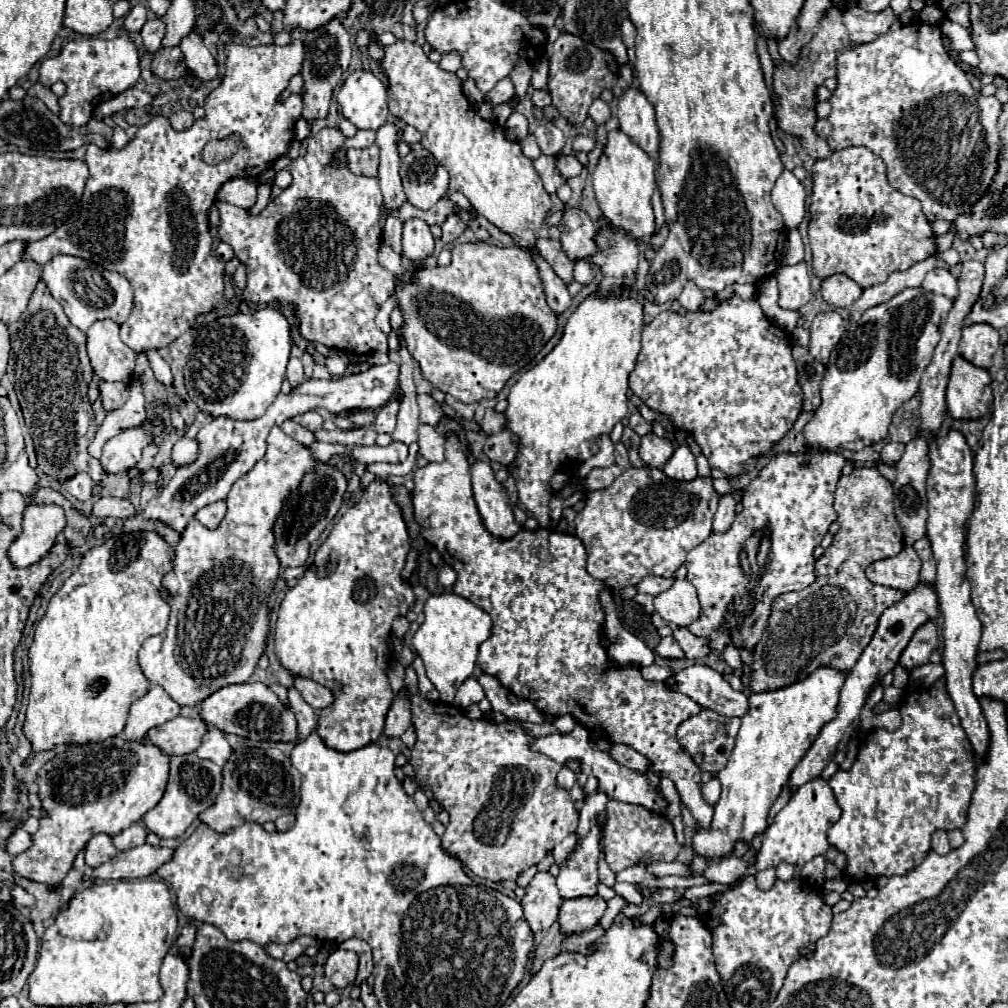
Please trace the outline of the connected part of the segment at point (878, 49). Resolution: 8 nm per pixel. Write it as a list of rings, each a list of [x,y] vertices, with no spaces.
[[[914,21],[880,35],[872,43],[840,53],[836,59],[838,87],[832,91],[832,113],[828,115],[832,125],[828,137],[830,149],[840,151],[862,145],[880,155],[888,167],[890,185],[904,195],[916,197],[930,223],[938,219],[954,223],[960,215],[972,213],[976,201],[982,199],[994,181],[1002,149],[998,131],[1002,103],[996,97],[984,97],[976,91],[942,43],[944,33],[938,25]]]

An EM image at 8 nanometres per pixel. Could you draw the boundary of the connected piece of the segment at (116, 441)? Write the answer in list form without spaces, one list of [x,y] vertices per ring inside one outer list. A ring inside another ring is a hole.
[[[156,419],[150,427],[134,427],[126,429],[112,439],[106,441],[102,449],[100,461],[104,463],[104,469],[108,473],[122,473],[126,469],[132,469],[140,461],[142,449],[152,441],[152,435],[160,433],[162,423]]]

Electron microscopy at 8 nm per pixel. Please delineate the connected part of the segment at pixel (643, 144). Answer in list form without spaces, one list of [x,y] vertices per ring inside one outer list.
[[[626,89],[618,103],[620,129],[642,149],[646,155],[658,163],[660,131],[654,119],[654,107],[642,95],[640,89]]]

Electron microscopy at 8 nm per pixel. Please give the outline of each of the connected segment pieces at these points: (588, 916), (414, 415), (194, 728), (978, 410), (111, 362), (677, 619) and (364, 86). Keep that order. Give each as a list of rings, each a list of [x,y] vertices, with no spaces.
[[[602,897],[596,899],[566,899],[562,901],[558,923],[564,935],[574,935],[592,929],[598,919],[604,915],[606,901]]]
[[[404,347],[398,351],[400,353],[400,379],[398,385],[402,389],[402,399],[400,399],[400,411],[398,411],[398,425],[396,431],[392,433],[394,441],[400,443],[414,443],[418,439],[418,403],[416,403],[416,387],[412,381],[414,373],[414,361],[404,351]]]
[[[178,715],[168,723],[148,731],[148,741],[158,745],[168,755],[186,755],[194,753],[200,747],[206,731],[208,725],[204,719],[190,719]]]
[[[956,355],[946,387],[948,413],[954,419],[978,419],[992,405],[990,373]]]
[[[112,319],[92,323],[86,331],[88,357],[94,373],[102,381],[130,381],[134,375],[136,353],[120,339],[120,325]]]
[[[674,579],[672,587],[654,597],[656,613],[678,627],[688,627],[700,615],[696,589],[688,579]]]
[[[352,71],[336,99],[342,115],[358,129],[378,131],[388,119],[386,85],[372,71]]]

